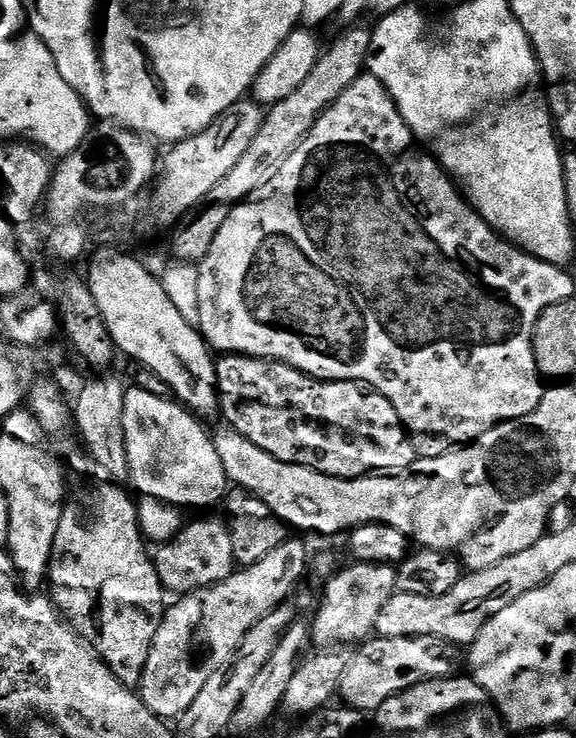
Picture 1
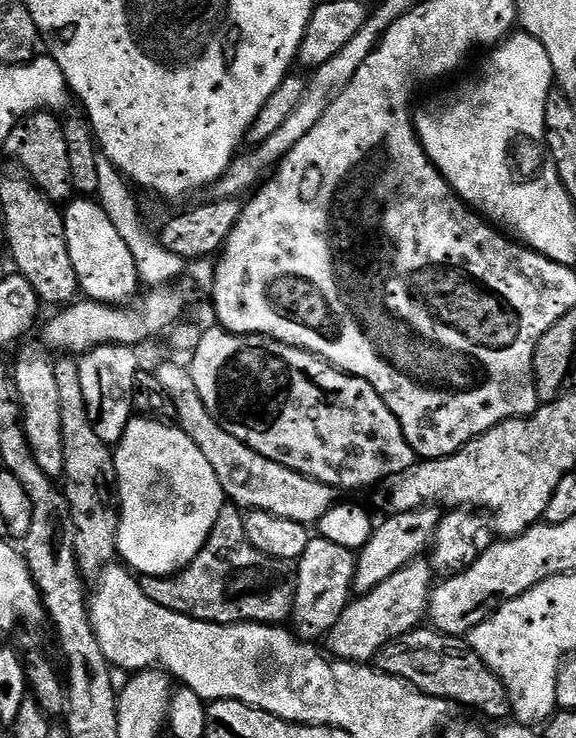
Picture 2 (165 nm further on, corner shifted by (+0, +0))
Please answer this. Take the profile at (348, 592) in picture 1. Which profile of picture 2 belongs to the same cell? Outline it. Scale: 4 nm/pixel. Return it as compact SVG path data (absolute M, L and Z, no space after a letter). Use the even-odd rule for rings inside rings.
M435 507L415 508L412 512L392 512L389 520L375 525L372 537L366 546L359 549L356 557L356 577L352 583L357 593L373 592L379 584L386 582L390 574L398 574L412 560L421 559L431 545L432 536L436 533L436 524L441 513Z

